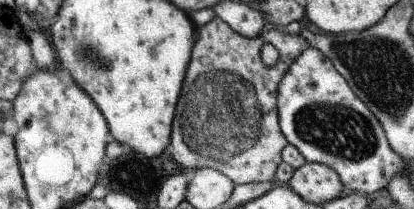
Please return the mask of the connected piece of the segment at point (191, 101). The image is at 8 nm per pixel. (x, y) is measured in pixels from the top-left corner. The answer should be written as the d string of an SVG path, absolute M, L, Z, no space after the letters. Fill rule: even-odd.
M219 16L196 29L198 39L192 49L190 65L182 85L182 95L172 123L172 139L169 145L173 159L183 168L216 169L230 177L236 185L274 181L276 169L283 161L282 150L287 144L278 121L278 85L290 65L296 61L296 57L311 45L301 34L290 35L280 27L262 30L258 37L249 39L234 31ZM264 43L270 43L278 50L278 63L273 67L267 67L262 62L260 53Z

